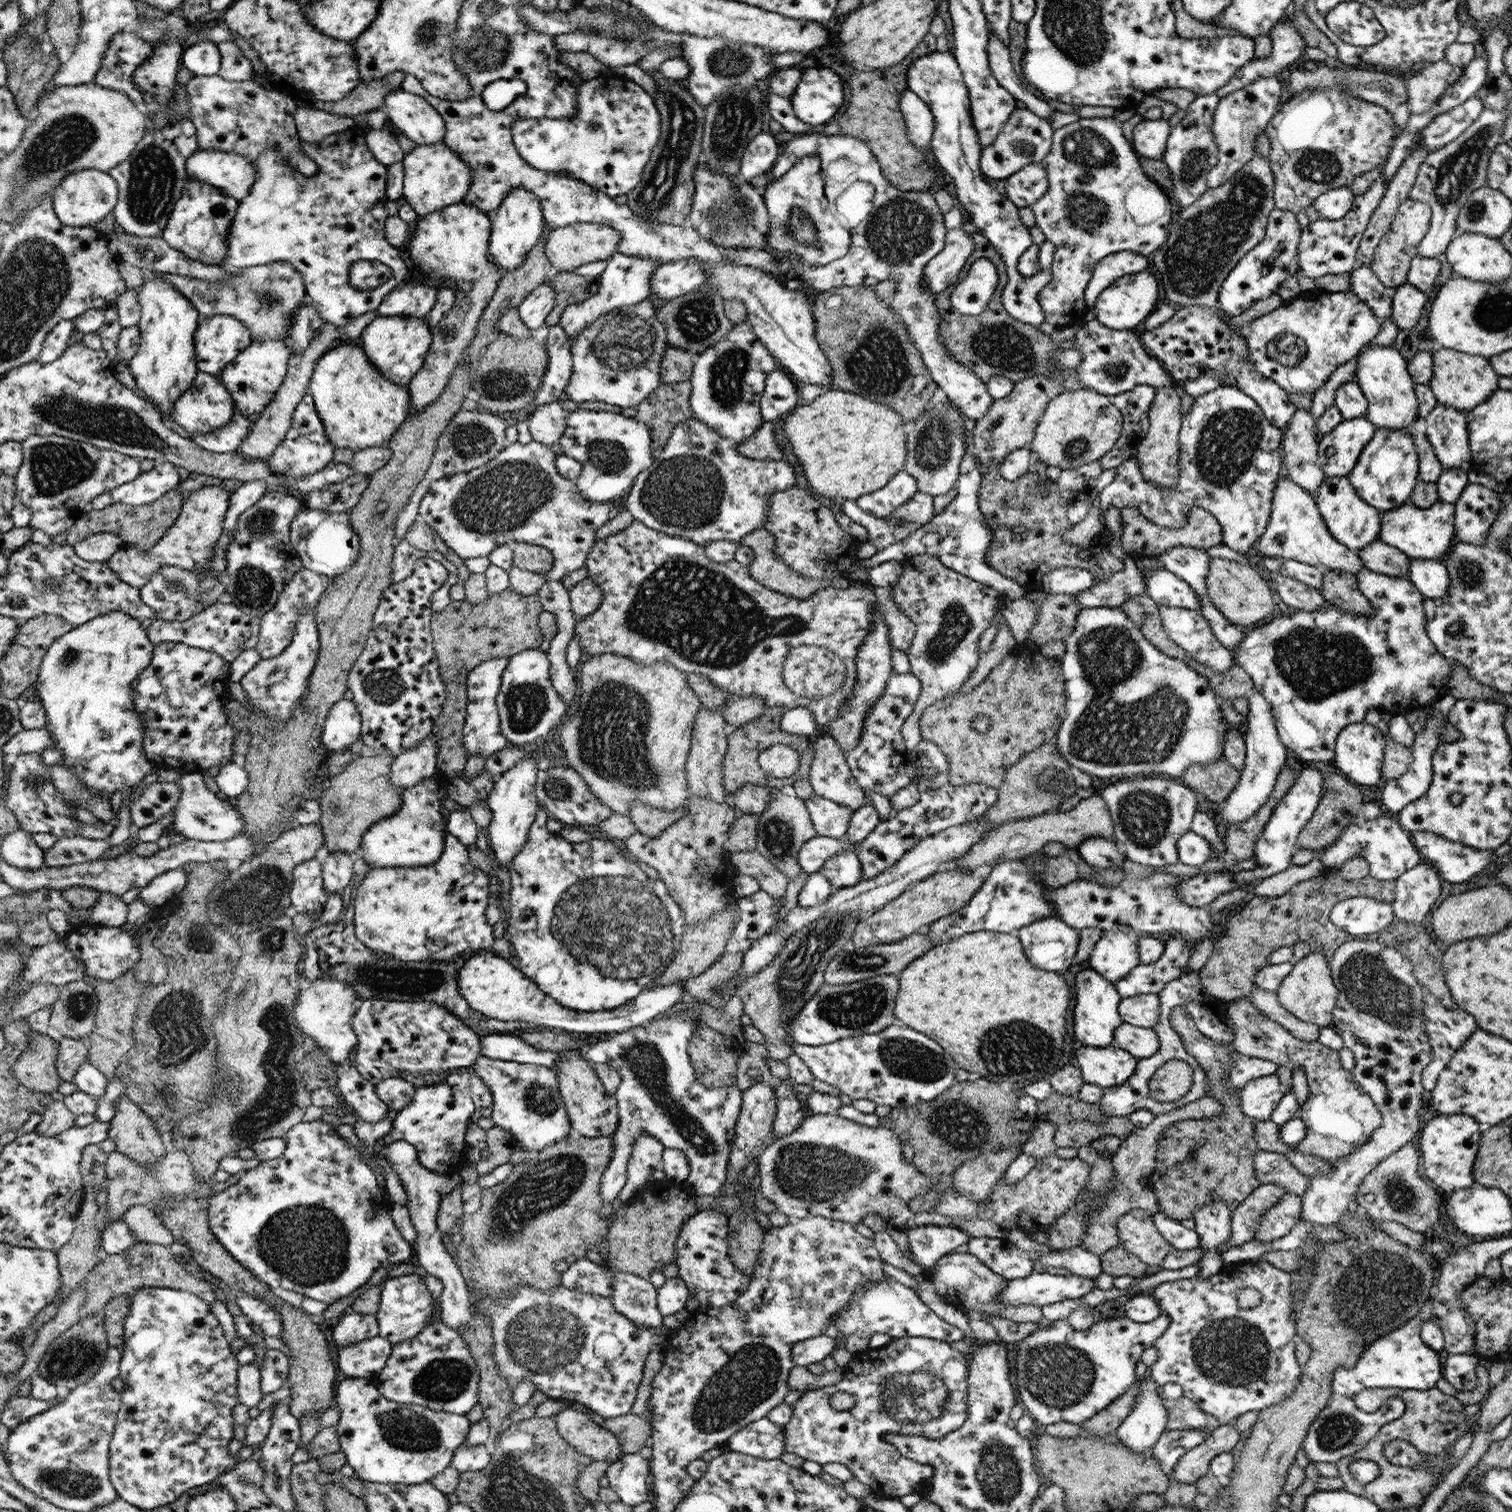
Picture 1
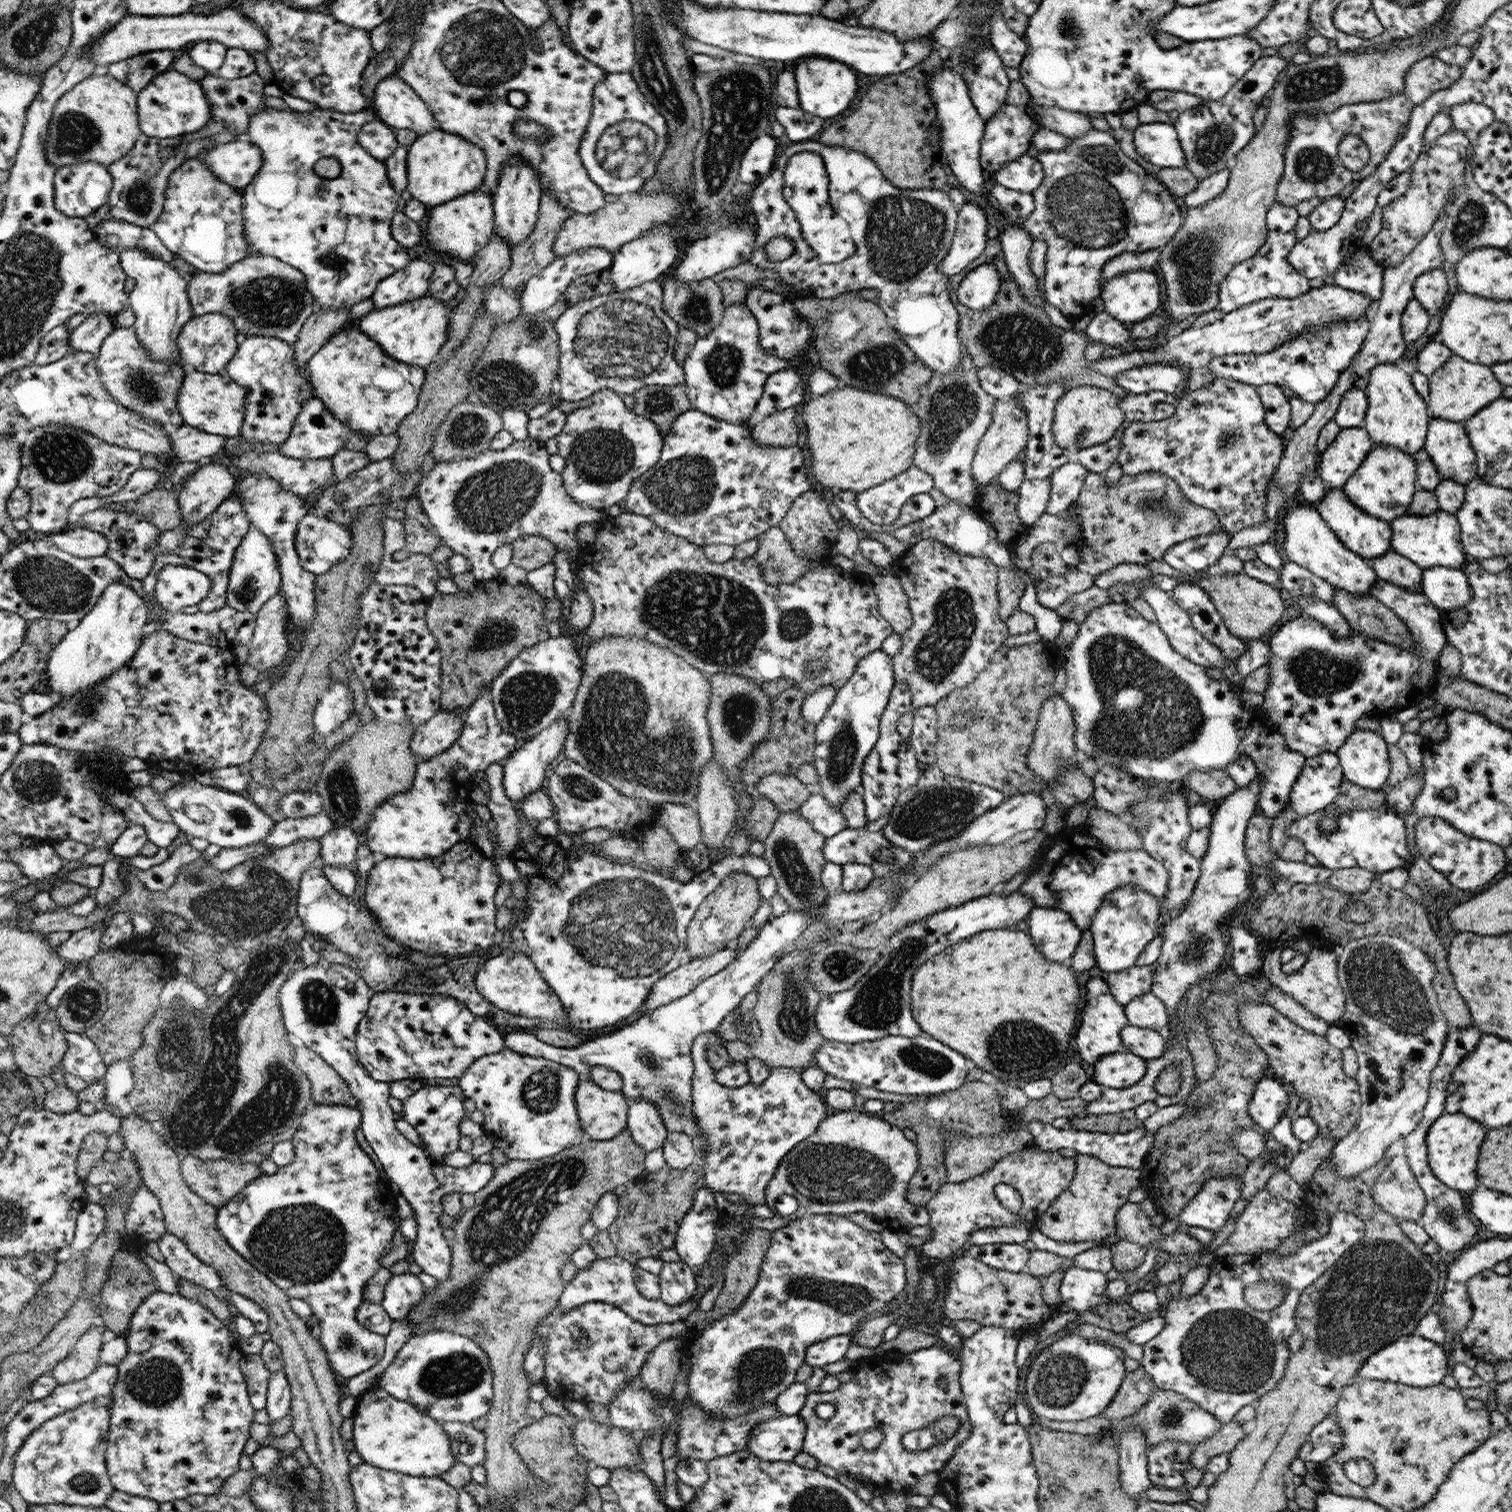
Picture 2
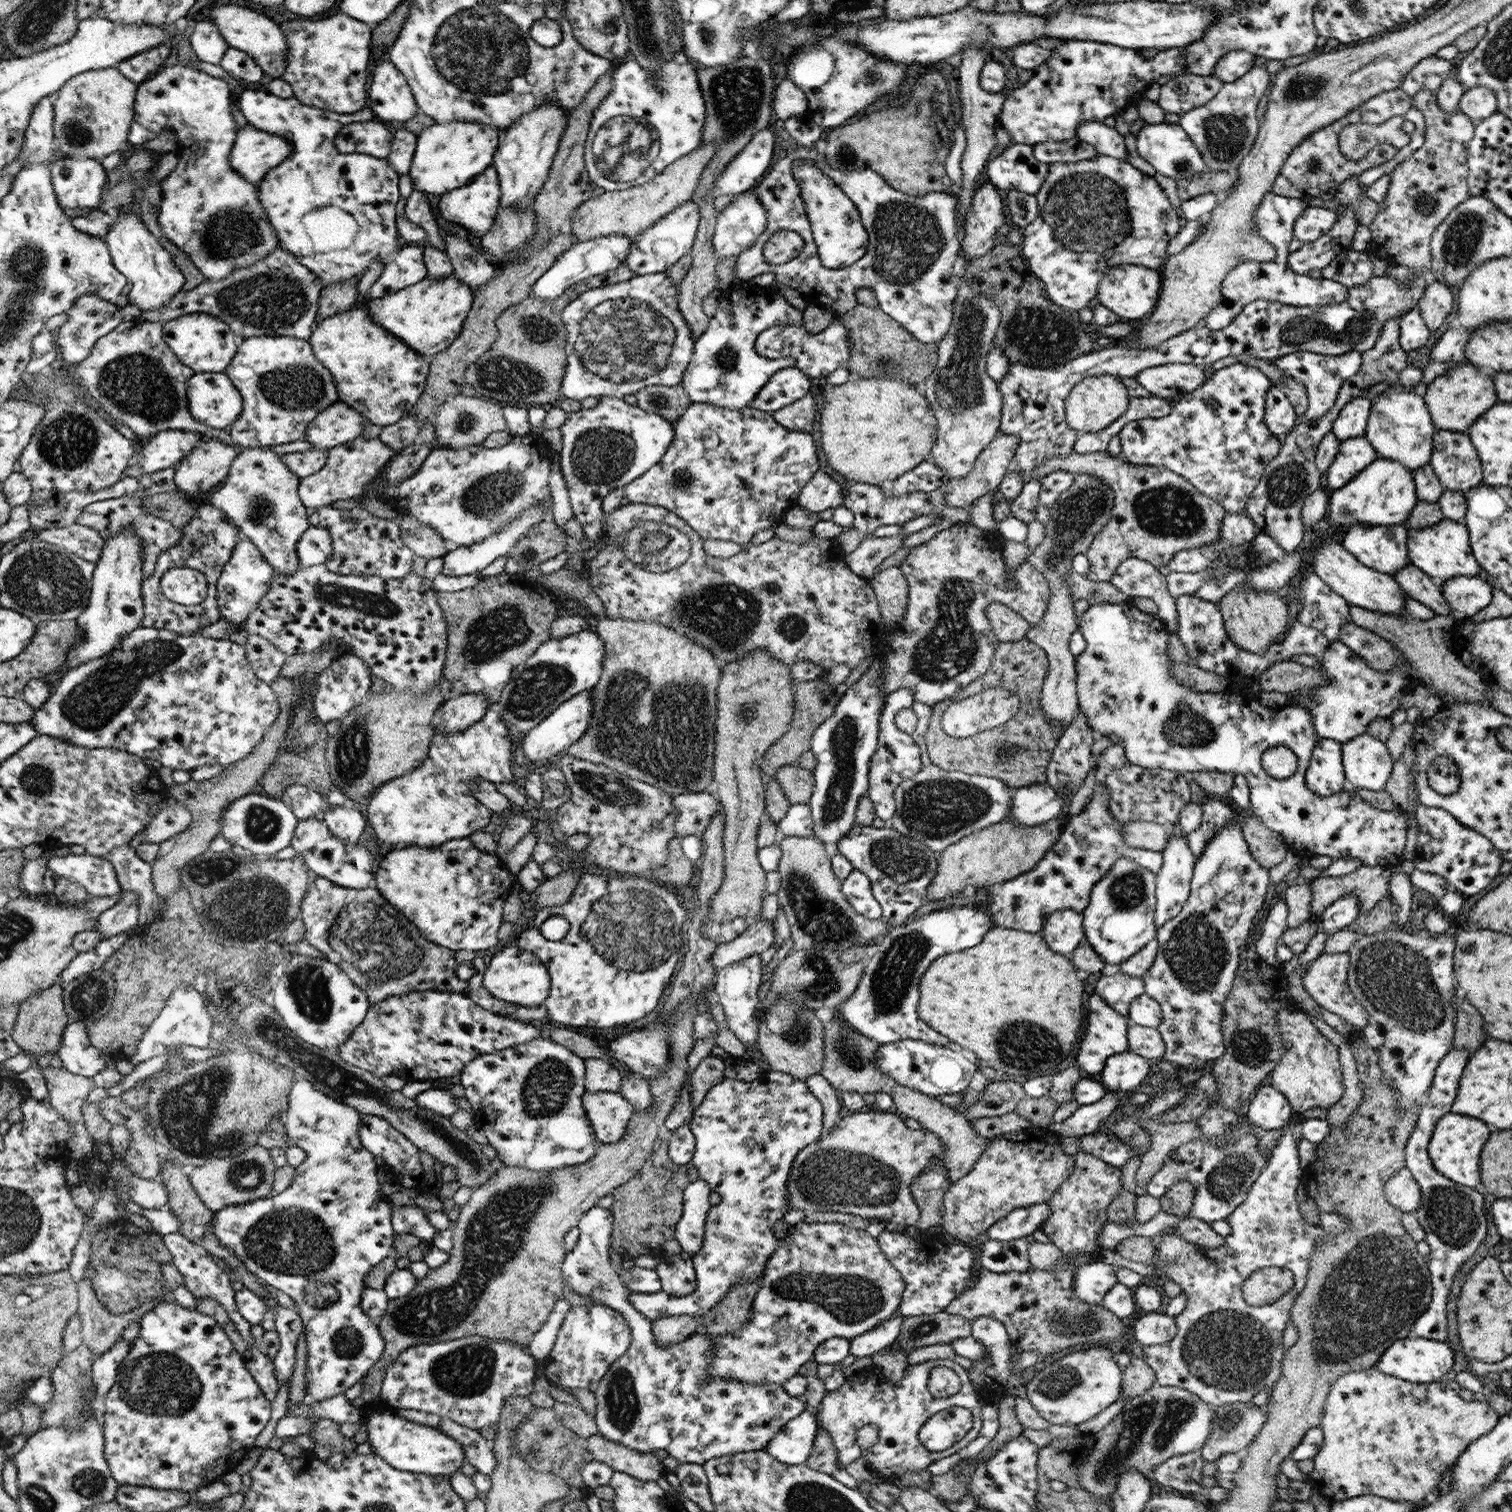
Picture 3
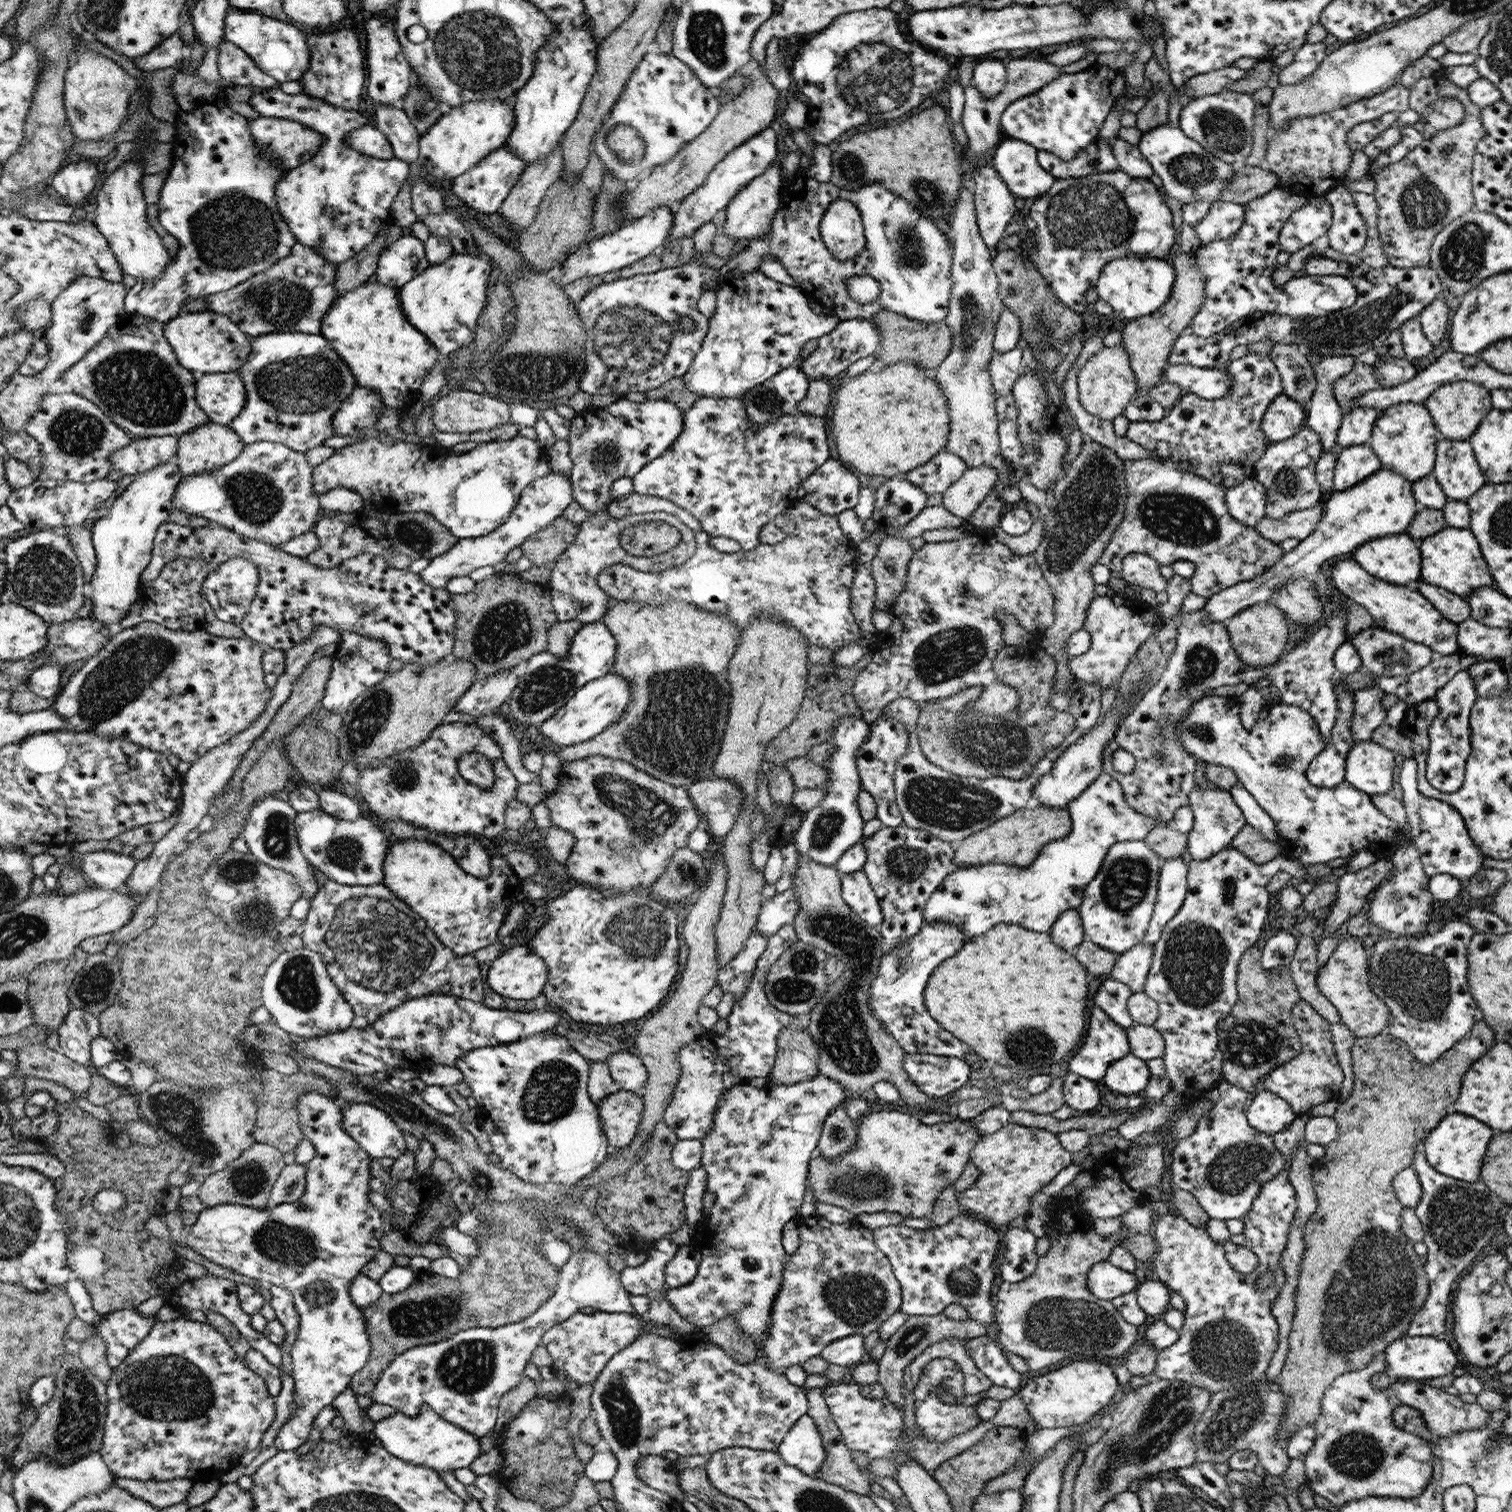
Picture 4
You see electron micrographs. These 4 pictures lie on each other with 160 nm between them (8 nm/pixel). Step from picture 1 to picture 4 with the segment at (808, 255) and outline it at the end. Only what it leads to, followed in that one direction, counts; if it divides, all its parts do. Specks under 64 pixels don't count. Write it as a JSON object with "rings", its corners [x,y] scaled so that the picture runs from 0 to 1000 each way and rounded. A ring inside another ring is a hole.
{"rings":[[[555,131],[550,134],[542,152],[550,169],[558,173],[571,166],[573,161],[571,144],[563,133]]]}

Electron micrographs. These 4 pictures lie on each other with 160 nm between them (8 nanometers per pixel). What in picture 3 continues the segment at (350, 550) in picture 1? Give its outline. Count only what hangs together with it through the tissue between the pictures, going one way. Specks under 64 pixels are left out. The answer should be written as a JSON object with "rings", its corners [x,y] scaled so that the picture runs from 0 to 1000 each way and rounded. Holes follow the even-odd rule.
{"rings":[[[206,347],[197,360],[198,375],[214,374],[220,367],[220,356],[214,349]]]}

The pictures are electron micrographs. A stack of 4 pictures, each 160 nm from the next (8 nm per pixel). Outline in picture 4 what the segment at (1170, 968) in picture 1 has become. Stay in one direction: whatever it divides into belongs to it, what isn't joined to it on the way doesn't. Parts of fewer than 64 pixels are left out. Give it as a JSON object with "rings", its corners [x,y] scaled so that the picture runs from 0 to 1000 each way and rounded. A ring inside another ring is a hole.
{"rings":[[[731,647],[728,650],[725,656],[724,663],[726,665],[738,677],[746,681],[751,677],[747,670],[745,663],[748,659],[748,653],[738,647]]]}

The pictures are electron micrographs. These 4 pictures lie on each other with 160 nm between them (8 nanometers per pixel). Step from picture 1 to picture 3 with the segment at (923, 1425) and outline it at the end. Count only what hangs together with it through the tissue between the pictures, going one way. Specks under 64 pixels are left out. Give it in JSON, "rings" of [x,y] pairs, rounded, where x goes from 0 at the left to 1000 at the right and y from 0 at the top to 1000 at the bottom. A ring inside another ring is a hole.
{"rings":[[[619,899],[605,903],[600,902],[597,911],[593,915],[585,910],[581,903],[573,904],[568,907],[567,909],[561,911],[554,919],[546,921],[542,928],[542,930],[539,936],[540,942],[550,950],[555,969],[558,971],[567,964],[571,963],[577,973],[583,974],[583,976],[590,981],[593,981],[593,979],[599,974],[611,972],[616,967],[630,963],[631,960],[634,960],[643,954],[647,950],[649,943],[648,923],[643,917],[640,907],[628,899]],[[618,903],[626,903],[635,911],[636,917],[631,923],[620,925],[615,922],[613,917],[614,911]],[[628,931],[640,932],[644,935],[643,944],[628,958],[622,960],[614,960],[608,955],[608,946],[617,935]],[[573,942],[581,943],[582,951],[578,956],[571,960],[567,954],[567,946]]]}

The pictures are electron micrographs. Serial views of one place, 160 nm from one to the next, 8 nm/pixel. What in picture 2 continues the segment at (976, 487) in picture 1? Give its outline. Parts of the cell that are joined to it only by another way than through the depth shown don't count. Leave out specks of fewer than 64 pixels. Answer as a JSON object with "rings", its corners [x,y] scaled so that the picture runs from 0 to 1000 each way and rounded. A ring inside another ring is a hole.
{"rings":[[[628,331],[623,335],[620,335],[615,341],[592,351],[590,354],[593,357],[598,358],[601,362],[607,360],[609,357],[620,357],[635,367],[652,368],[659,374],[659,376],[668,376],[668,375],[672,374],[665,360],[661,359],[659,356],[657,348],[652,345],[644,335],[632,331]],[[673,377],[675,384],[679,387],[677,389],[677,394],[676,400],[674,401],[675,405],[681,406],[683,409],[686,411],[685,418],[689,421],[689,423],[696,425],[701,420],[704,410],[695,402],[687,399],[686,389],[683,388],[681,382],[679,381],[679,377]]]}

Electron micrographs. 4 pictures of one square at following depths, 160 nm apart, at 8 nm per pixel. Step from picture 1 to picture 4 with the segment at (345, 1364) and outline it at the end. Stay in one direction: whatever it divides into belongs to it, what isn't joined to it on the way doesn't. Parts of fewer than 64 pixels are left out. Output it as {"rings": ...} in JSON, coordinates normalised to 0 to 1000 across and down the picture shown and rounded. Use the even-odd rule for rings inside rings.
{"rings":[[[204,722],[202,724],[198,725],[198,745],[200,750],[200,753],[203,753],[206,757],[208,757],[209,765],[202,771],[202,786],[201,786],[200,791],[195,796],[183,797],[179,800],[169,800],[166,798],[159,797],[159,796],[144,797],[138,800],[135,799],[129,809],[126,812],[123,812],[122,815],[122,823],[127,825],[128,828],[135,831],[136,833],[139,833],[139,835],[142,835],[142,836],[144,836],[144,837],[151,839],[157,843],[160,843],[160,844],[169,845],[169,847],[173,849],[179,849],[183,851],[186,851],[193,855],[195,866],[197,868],[198,873],[198,875],[197,875],[197,882],[196,883],[194,890],[192,894],[193,898],[192,911],[195,914],[194,927],[196,929],[196,934],[190,939],[188,943],[185,946],[185,948],[181,952],[181,956],[183,956],[185,960],[194,959],[200,956],[204,952],[208,938],[212,937],[212,933],[214,933],[214,931],[220,930],[220,927],[222,927],[222,925],[224,924],[227,919],[231,918],[231,914],[233,913],[235,909],[237,908],[243,903],[243,899],[247,893],[245,885],[243,882],[243,874],[241,874],[241,870],[238,868],[238,865],[235,863],[235,860],[232,858],[231,852],[235,845],[239,842],[241,837],[243,837],[249,829],[254,828],[253,818],[255,818],[256,816],[258,816],[260,813],[256,813],[256,810],[253,808],[253,803],[255,802],[249,799],[244,793],[244,788],[246,788],[246,776],[249,776],[249,774],[246,774],[246,767],[247,766],[246,763],[243,763],[242,761],[235,756],[232,751],[226,747],[225,744],[226,742],[226,733],[225,733],[225,731],[226,729],[224,728],[220,728],[217,726],[217,725],[209,724],[209,722]]]}

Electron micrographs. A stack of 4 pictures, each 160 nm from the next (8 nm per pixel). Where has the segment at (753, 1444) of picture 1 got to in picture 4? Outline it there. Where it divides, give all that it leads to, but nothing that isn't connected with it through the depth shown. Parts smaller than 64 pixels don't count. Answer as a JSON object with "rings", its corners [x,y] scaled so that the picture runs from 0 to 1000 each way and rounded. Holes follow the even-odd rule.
{"rings":[[[534,935],[531,935],[518,951],[514,960],[519,967],[528,970],[537,978],[542,978],[542,971],[547,960],[539,938]]]}

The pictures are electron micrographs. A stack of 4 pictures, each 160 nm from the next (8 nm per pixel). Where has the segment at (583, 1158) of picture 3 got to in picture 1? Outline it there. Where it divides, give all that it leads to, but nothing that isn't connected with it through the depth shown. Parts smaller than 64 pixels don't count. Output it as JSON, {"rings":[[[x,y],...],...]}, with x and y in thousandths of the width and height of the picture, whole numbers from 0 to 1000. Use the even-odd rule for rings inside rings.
{"rings":[[[317,699],[312,705],[312,708],[325,721],[327,734],[324,740],[327,745],[340,751],[343,759],[353,763],[376,753],[378,743],[375,731],[370,724],[370,714],[367,708],[351,703],[323,699]]]}

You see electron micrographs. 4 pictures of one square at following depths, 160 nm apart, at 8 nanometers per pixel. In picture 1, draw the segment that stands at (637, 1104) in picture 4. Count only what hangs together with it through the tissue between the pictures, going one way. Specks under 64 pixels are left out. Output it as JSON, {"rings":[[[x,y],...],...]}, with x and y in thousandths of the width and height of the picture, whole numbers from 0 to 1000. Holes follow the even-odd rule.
{"rings":[[[384,693],[370,695],[370,702],[366,708],[370,712],[370,722],[375,731],[378,746],[382,747],[385,752],[388,753],[404,751],[409,745],[409,728],[399,719],[398,714],[396,713],[393,705],[386,701]]]}

